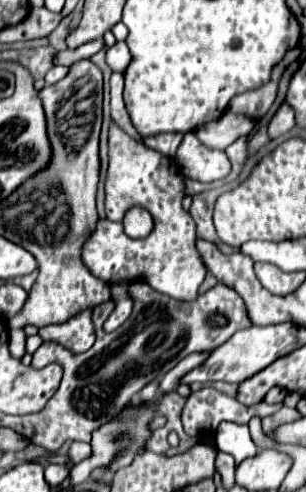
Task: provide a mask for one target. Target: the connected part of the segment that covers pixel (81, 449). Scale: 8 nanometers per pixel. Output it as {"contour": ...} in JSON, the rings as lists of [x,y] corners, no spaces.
{"contour":[[[73,441],[71,447],[69,447],[69,453],[67,453],[67,457],[69,457],[69,461],[73,465],[79,463],[81,459],[87,459],[89,455],[91,455],[91,445],[89,443],[81,443],[81,441]]]}

